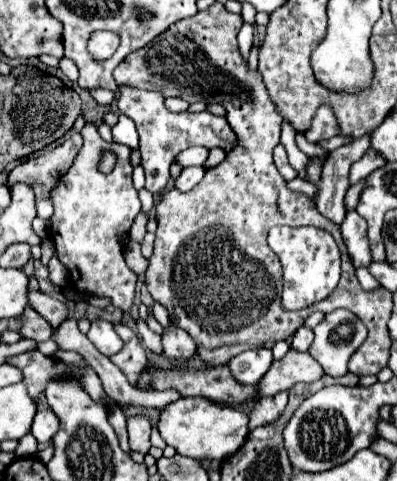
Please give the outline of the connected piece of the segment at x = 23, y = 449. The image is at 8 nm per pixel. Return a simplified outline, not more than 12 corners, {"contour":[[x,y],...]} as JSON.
{"contour":[[28,432],[18,448],[18,458],[36,456],[38,442],[36,438]]}

